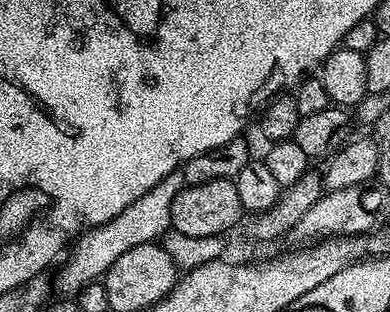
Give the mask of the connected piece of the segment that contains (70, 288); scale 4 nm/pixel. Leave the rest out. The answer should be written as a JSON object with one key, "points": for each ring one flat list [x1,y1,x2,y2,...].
{"points":[[182,172,170,173,168,177,161,179,161,183,157,183,157,187,145,191,141,199,129,203,129,207,125,207,121,215,117,215,109,223,97,226,96,229,80,233,70,246,71,258,64,263,59,278,54,278,54,288,63,292,60,294,75,295,87,284,98,282,103,274,109,271,109,267,113,267,113,263,117,263,117,259,121,259,121,255,129,251,129,247,158,242,163,234,171,229,173,199,177,199,183,188,185,184]]}

